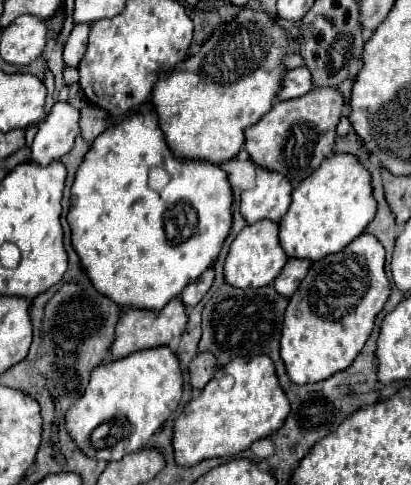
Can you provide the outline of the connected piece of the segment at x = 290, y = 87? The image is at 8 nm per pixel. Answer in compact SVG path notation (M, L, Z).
M300 67L300 69L292 69L286 73L284 77L284 87L280 91L280 99L294 99L294 97L300 97L300 95L306 95L308 91L314 89L314 83L312 83L312 75L306 67Z

